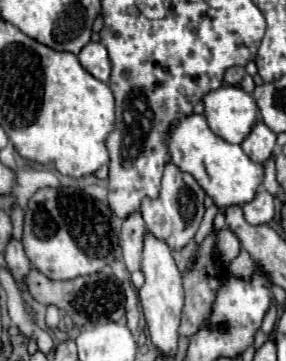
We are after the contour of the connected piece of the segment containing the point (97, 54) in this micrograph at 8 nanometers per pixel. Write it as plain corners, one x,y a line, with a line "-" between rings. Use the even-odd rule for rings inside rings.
90,42
82,48
82,52
78,54
78,60
80,64
98,80
102,82
108,82
110,80
110,58
108,58
108,52
106,48
100,44
100,42

